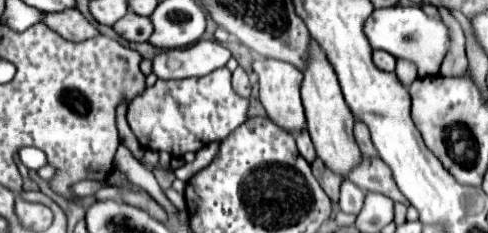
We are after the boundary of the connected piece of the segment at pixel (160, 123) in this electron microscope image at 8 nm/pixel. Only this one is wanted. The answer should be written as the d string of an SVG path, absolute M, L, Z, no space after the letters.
M217 68L215 72L203 78L157 80L151 88L145 88L143 94L135 96L129 102L127 122L143 150L169 152L173 158L183 158L183 154L201 150L211 142L223 142L239 124L247 120L247 108L249 108L249 100L239 96L231 86L231 72L227 68Z

